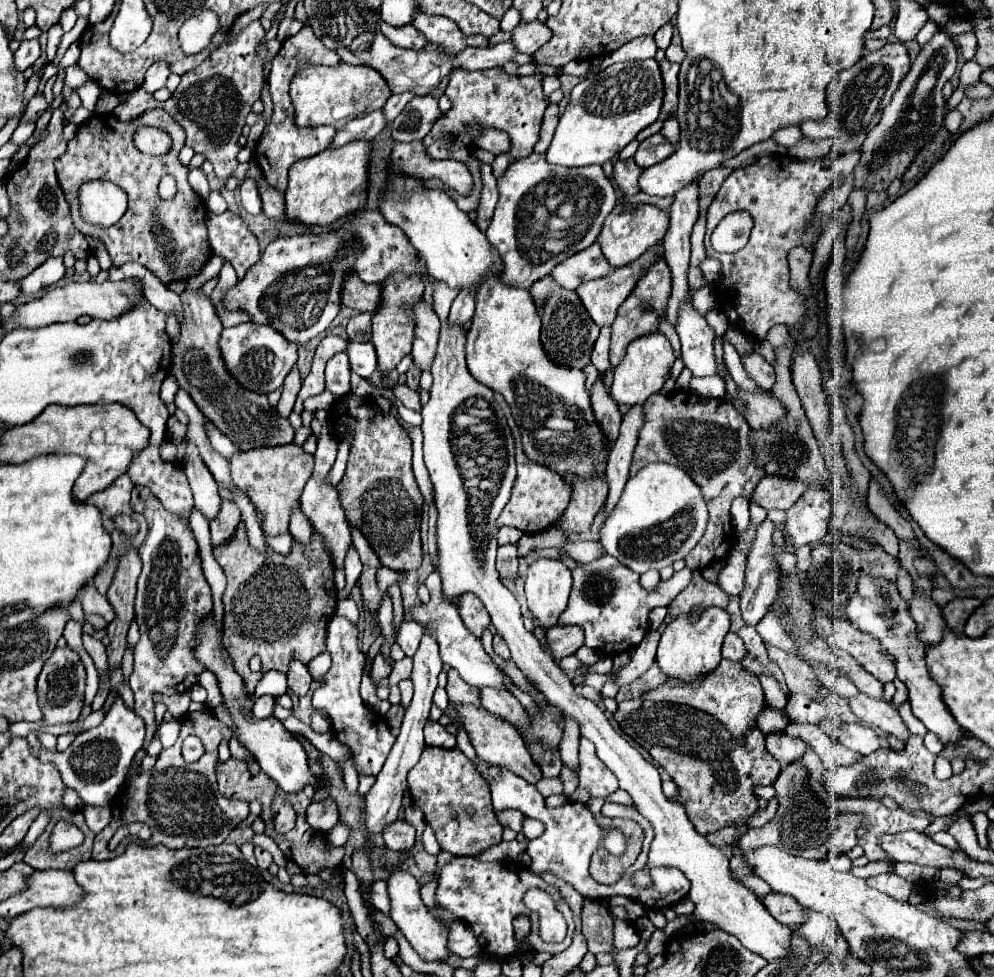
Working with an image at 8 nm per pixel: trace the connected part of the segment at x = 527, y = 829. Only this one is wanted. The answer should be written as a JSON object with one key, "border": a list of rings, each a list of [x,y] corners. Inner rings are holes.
{"border":[[[525,818],[523,821],[522,833],[527,839],[535,839],[543,832],[543,824],[535,819]]]}

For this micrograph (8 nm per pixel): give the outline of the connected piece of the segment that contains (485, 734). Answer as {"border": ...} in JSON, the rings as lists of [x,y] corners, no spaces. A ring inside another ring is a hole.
{"border":[[[461,706],[461,716],[465,718],[465,730],[467,730],[467,734],[471,738],[471,744],[473,744],[473,748],[475,748],[475,752],[481,760],[489,762],[491,766],[507,768],[509,772],[525,778],[531,784],[535,784],[541,778],[539,766],[533,764],[533,760],[531,760],[531,756],[525,748],[523,738],[519,736],[519,732],[513,726],[509,726],[507,722],[501,722],[493,714],[487,714],[487,710],[475,708],[475,706]]]}

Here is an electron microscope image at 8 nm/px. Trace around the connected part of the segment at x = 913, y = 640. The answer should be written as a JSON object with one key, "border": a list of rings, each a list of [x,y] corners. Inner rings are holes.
{"border":[[[869,574],[861,576],[855,594],[851,594],[843,606],[843,614],[861,632],[873,636],[881,644],[883,654],[893,656],[897,678],[907,684],[913,714],[925,724],[925,728],[935,732],[943,744],[957,742],[957,738],[963,736],[963,730],[957,726],[949,710],[945,710],[945,704],[941,702],[941,690],[937,690],[937,684],[929,678],[925,670],[925,662],[923,662],[925,644],[917,638],[917,624],[913,622],[911,612],[897,590],[897,584],[885,578],[873,578]]]}

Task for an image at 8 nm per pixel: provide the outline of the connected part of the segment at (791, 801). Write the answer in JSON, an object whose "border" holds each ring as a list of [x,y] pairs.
{"border":[[[801,760],[789,762],[785,768],[781,768],[781,772],[773,784],[775,792],[777,792],[775,800],[779,802],[779,808],[777,808],[771,822],[767,822],[761,828],[749,828],[743,833],[740,833],[738,828],[734,826],[723,828],[708,834],[707,839],[713,846],[719,848],[729,860],[732,855],[725,846],[735,840],[741,842],[741,846],[745,846],[745,850],[753,848],[753,846],[771,844],[771,846],[777,846],[777,848],[781,848],[793,856],[801,856],[801,858],[817,858],[817,860],[829,858],[829,860],[833,860],[839,854],[847,854],[857,844],[855,830],[867,822],[865,814],[863,812],[843,812],[843,830],[841,830],[837,810],[829,808],[829,804],[825,804],[825,800],[815,798],[815,792],[811,792],[809,780],[811,780],[809,770]]]}

